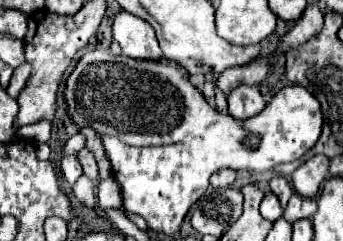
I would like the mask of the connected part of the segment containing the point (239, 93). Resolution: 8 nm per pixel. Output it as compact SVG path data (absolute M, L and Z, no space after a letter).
M240 85L228 95L228 113L238 121L246 121L258 115L264 107L266 101L254 85Z

